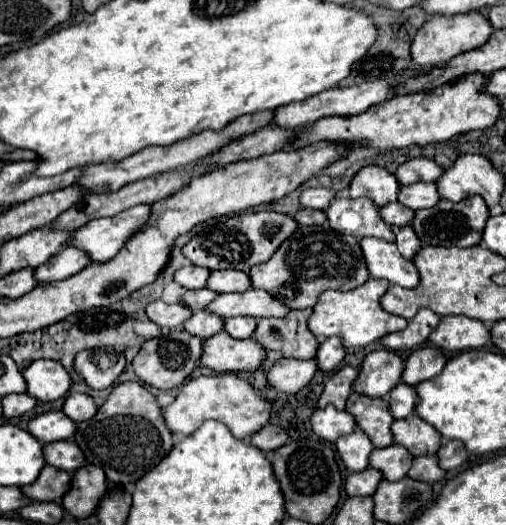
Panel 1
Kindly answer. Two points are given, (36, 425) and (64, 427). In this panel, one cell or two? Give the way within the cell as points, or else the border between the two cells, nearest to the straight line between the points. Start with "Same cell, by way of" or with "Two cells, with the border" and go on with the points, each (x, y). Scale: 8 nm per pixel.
Same cell, by way of (45, 434)

